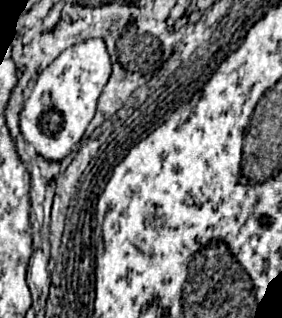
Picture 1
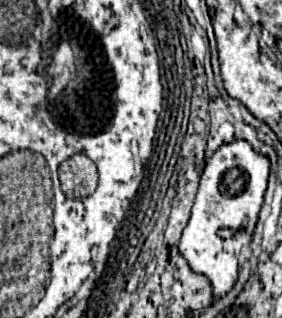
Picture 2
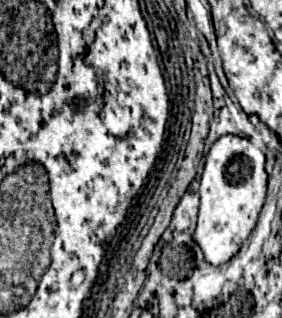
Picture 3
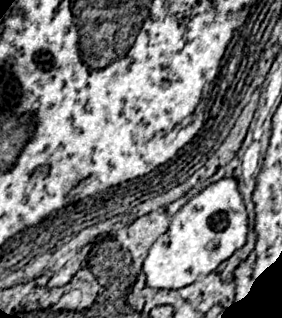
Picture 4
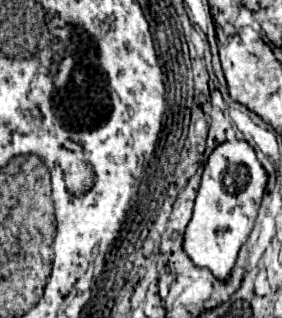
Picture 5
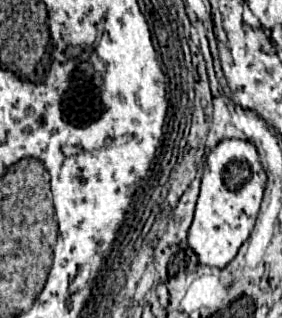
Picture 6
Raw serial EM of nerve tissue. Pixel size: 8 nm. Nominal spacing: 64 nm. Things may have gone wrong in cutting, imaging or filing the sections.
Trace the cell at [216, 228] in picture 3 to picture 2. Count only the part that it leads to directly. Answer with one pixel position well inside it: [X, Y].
[233, 187]

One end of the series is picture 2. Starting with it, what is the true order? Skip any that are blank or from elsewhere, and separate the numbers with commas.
2, 5, 6, 3, 1, 4

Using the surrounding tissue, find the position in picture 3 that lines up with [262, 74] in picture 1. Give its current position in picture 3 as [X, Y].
[53, 278]

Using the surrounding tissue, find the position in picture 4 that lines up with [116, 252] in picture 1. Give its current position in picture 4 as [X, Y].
[194, 79]

